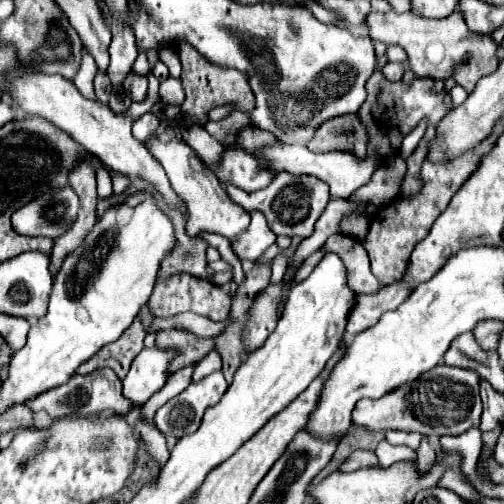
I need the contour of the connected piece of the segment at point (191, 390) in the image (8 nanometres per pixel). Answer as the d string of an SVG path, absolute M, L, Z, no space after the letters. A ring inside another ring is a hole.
M222 370L212 372L204 380L190 384L176 398L168 400L154 414L154 424L160 432L172 434L176 438L192 434L200 426L204 410L218 404L226 388L228 382L224 380Z

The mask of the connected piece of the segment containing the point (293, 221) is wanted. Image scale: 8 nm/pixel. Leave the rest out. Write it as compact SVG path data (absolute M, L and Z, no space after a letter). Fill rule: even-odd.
M280 172L280 176L276 176L272 180L272 184L264 190L258 192L244 192L232 184L224 184L228 196L240 204L244 210L260 210L266 220L268 226L274 234L286 234L286 236L310 236L314 232L314 224L320 218L320 214L324 212L330 194L328 194L328 184L322 182L316 176L292 176L288 172Z

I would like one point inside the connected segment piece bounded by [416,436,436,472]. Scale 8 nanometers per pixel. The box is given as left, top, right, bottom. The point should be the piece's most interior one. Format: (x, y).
(425, 453)

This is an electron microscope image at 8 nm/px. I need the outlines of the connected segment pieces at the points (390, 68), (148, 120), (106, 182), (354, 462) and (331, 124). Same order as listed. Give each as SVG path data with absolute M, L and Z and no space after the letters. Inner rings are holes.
M396 62L396 64L386 64L384 66L384 76L390 80L390 82L400 82L402 76L404 76L404 64Z
M140 116L136 122L134 122L134 126L132 126L132 134L134 134L134 138L138 138L140 142L146 142L148 138L152 138L154 136L154 132L156 132L156 128L160 126L160 118L156 118L156 116Z
M100 168L100 170L96 172L96 180L98 180L98 196L100 196L102 200L112 198L112 196L114 196L114 192L112 192L112 180L110 180L108 172Z
M356 450L356 452L340 466L340 472L352 472L352 470L366 468L366 466L376 466L376 464L378 464L378 458L376 458L374 452Z
M358 114L336 116L316 128L312 140L306 146L312 152L350 150L356 156L364 156L368 148L368 128Z

